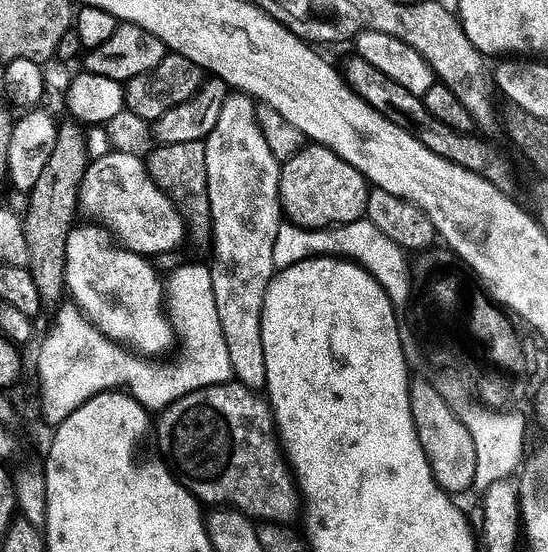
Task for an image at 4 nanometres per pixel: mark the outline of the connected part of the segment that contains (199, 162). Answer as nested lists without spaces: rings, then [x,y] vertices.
[[[187,141],[183,145],[157,145],[147,157],[147,166],[155,185],[169,195],[169,199],[185,216],[191,228],[191,239],[208,248],[213,241],[211,201],[208,199],[207,149],[204,143]]]

